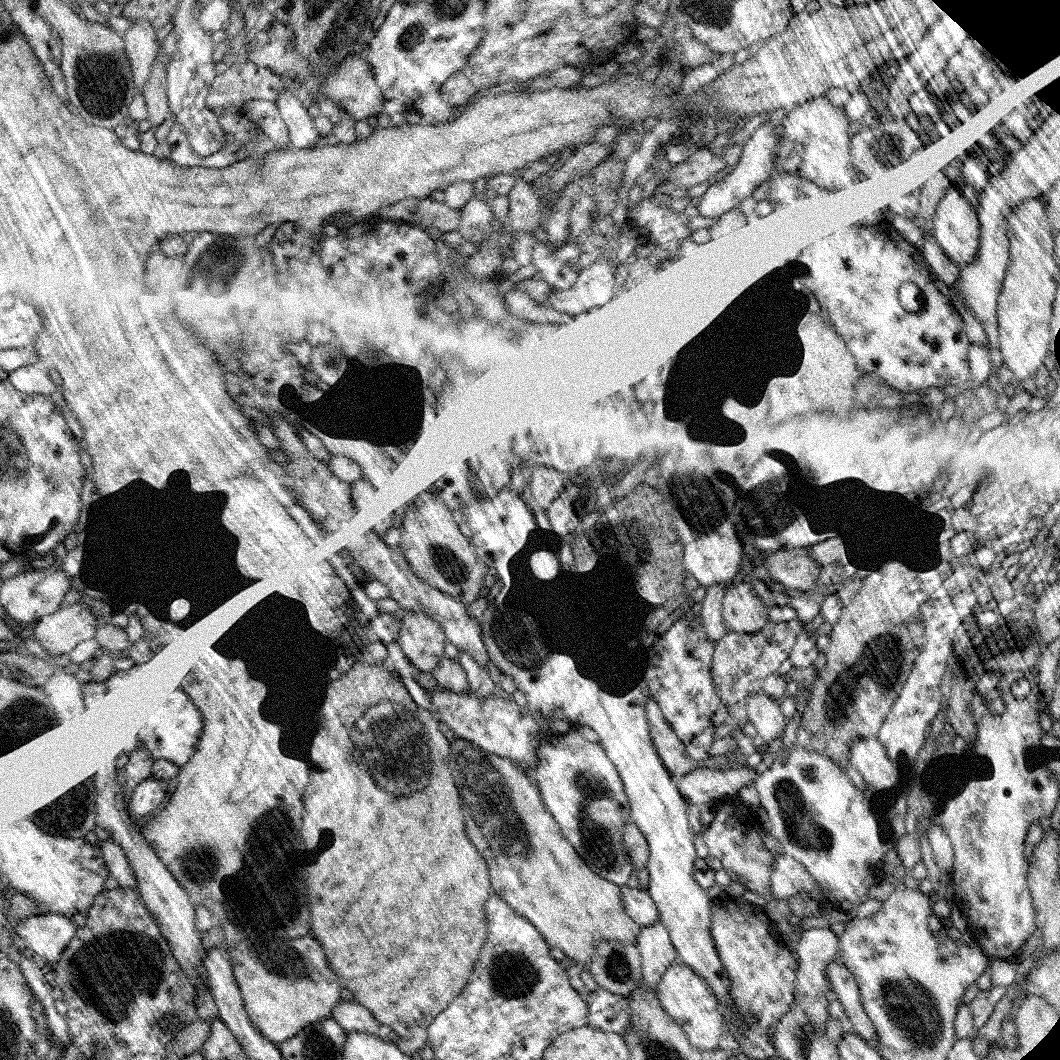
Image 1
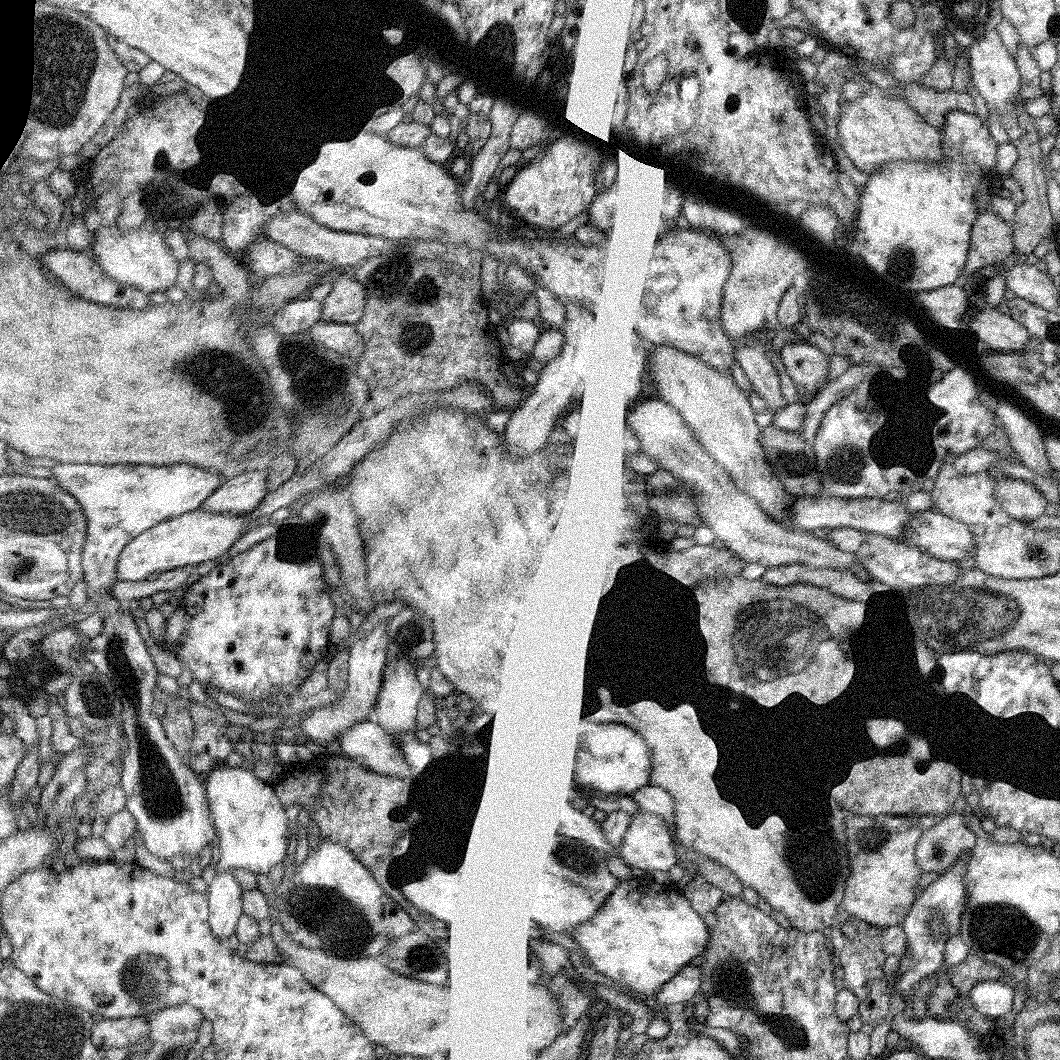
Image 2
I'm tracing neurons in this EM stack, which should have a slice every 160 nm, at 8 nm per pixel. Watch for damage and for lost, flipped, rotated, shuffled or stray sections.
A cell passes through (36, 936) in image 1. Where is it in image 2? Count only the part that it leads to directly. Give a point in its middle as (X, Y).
(678, 991)

